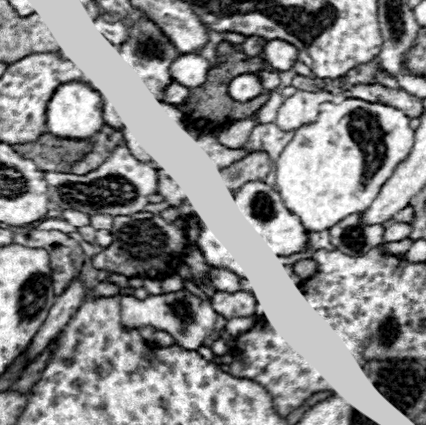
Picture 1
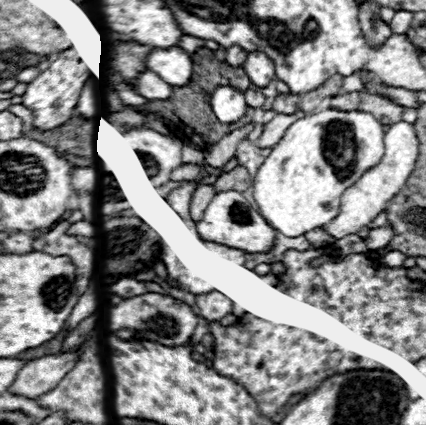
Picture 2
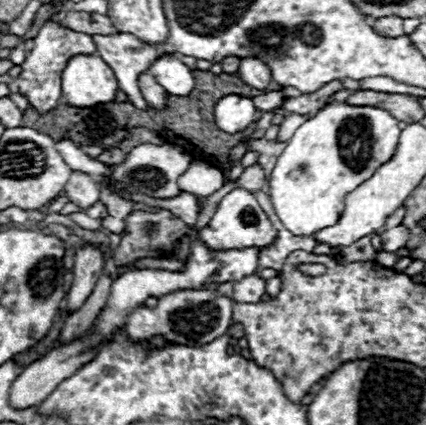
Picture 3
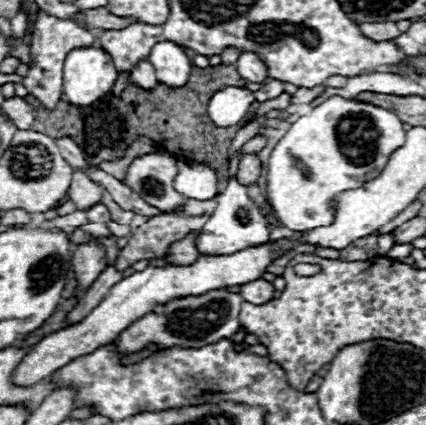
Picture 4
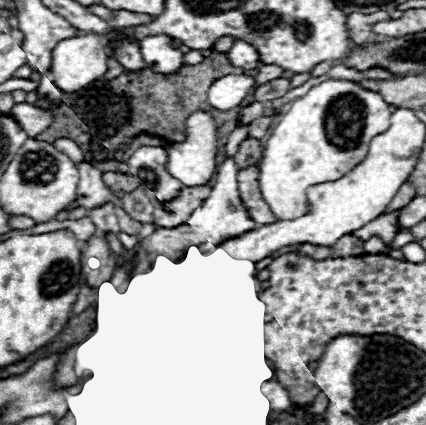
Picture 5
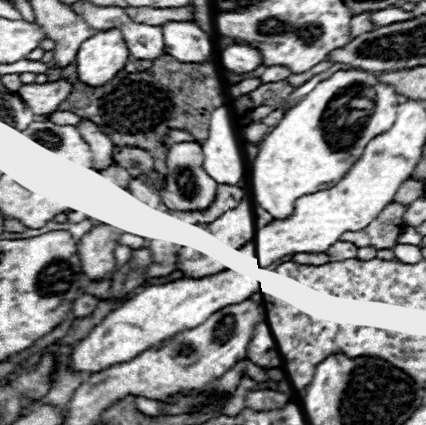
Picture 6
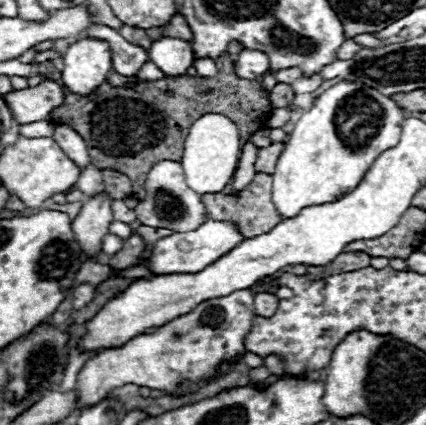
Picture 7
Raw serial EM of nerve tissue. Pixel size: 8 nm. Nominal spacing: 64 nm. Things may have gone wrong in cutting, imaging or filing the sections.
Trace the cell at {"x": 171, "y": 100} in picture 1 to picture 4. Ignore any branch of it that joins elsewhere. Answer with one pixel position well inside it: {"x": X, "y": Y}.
{"x": 143, "y": 75}

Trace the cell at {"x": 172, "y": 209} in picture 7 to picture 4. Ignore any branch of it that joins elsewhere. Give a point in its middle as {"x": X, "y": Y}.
{"x": 152, "y": 176}

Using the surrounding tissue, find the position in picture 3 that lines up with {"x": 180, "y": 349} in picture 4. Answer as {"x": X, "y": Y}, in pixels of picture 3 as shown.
{"x": 179, "y": 355}

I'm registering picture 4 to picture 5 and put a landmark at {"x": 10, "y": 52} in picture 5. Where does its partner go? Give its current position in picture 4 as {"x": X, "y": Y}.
{"x": 2, "y": 41}

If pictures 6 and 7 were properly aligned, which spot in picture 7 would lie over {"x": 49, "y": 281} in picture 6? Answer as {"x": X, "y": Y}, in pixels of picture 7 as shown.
{"x": 46, "y": 268}

